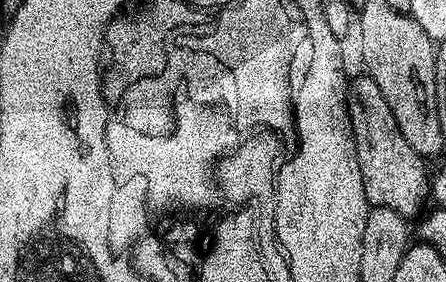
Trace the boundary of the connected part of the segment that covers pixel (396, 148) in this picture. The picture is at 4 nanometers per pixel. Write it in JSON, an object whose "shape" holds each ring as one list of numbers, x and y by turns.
{"shape":[[359,75,347,82,346,100,348,103,348,122,357,145,359,170,362,171,362,184,366,199,372,207,390,207,403,217,412,219,425,208,424,200,429,200,429,170,424,170,425,158,420,156,398,131,394,111,386,103,378,83,367,75]]}

